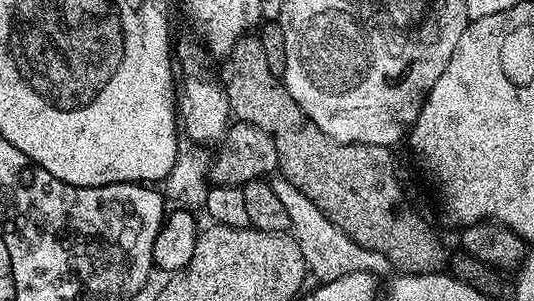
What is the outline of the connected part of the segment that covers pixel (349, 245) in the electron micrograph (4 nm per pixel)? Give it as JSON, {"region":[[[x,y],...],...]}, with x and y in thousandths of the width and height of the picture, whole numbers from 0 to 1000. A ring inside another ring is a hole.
{"region":[[[513,591],[506,598],[506,615],[509,631],[517,631],[524,674],[539,694],[551,801],[562,817],[562,844],[573,874],[575,907],[586,927],[590,917],[590,934],[627,930],[669,904],[689,904],[702,924],[715,924],[721,904],[732,900],[727,857],[719,857],[719,844],[704,844],[704,831],[689,831],[682,817],[659,804],[659,791],[652,791],[652,777],[644,777],[644,764],[637,764],[637,751],[614,738],[614,724],[607,724],[601,698],[584,671],[577,671],[577,658],[569,658],[569,645],[562,645],[562,631],[554,631],[554,618],[547,618],[547,605]]]}

